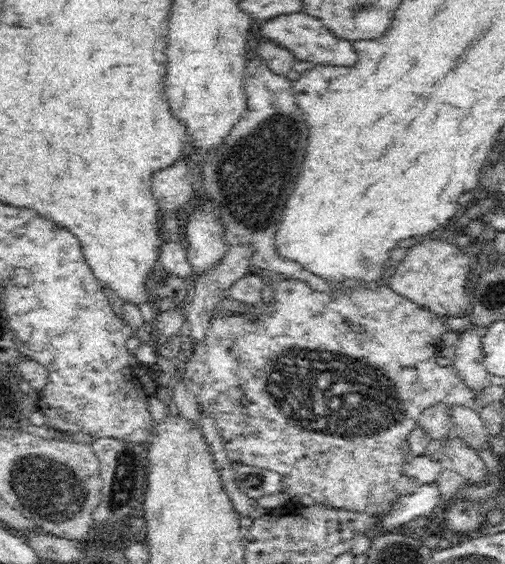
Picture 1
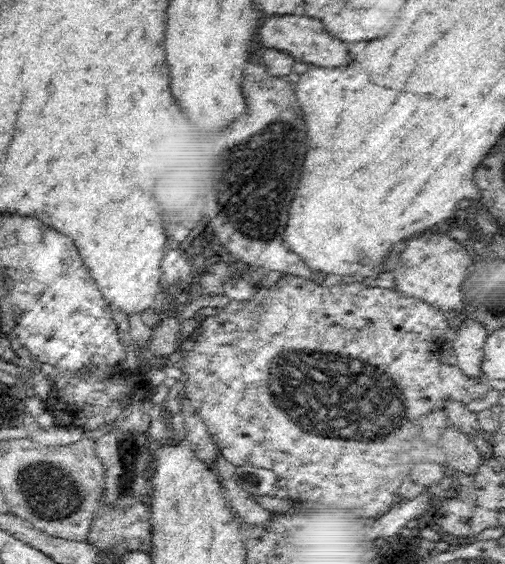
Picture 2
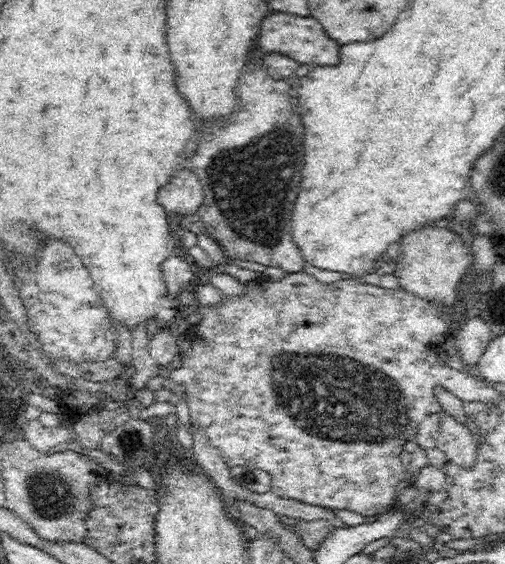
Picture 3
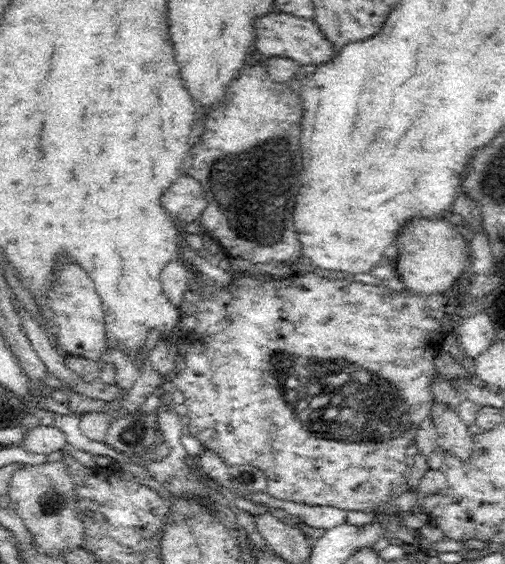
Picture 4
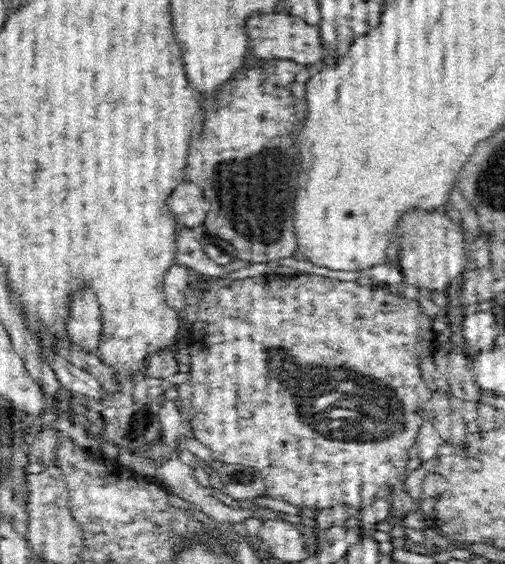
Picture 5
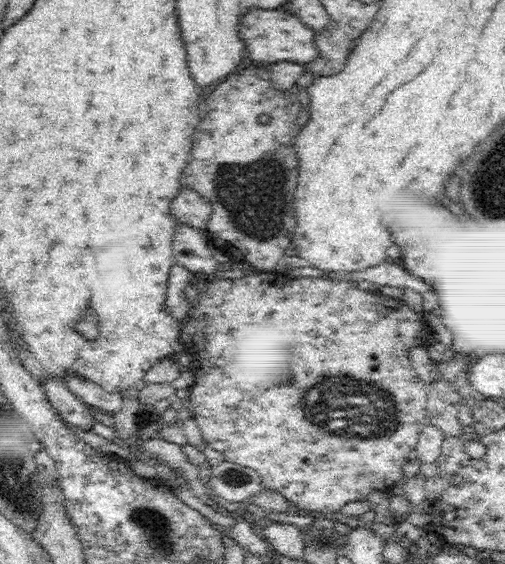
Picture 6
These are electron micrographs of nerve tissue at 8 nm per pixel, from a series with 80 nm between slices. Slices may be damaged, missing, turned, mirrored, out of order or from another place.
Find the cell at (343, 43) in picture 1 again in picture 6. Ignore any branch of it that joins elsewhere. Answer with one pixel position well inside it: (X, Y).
(275, 36)

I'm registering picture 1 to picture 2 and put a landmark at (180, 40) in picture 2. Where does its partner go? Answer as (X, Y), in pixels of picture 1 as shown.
(180, 40)

